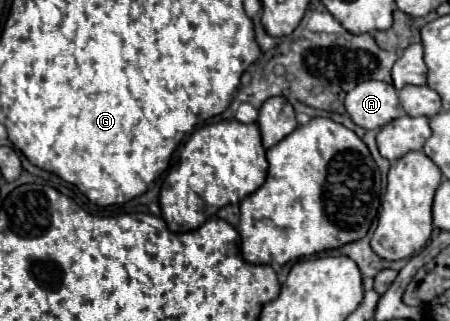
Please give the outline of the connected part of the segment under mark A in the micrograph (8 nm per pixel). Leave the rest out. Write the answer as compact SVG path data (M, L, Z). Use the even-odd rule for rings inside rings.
M367 80L345 96L345 110L351 120L367 130L381 128L391 120L403 116L393 84Z

